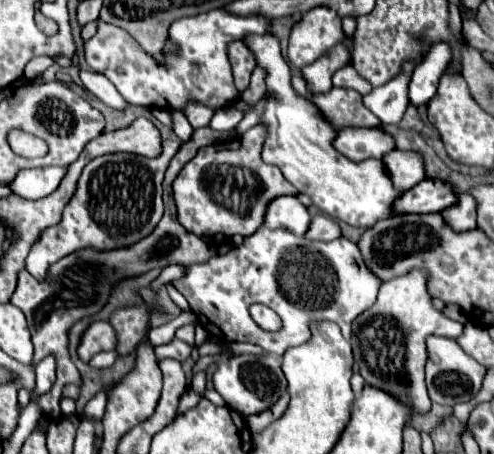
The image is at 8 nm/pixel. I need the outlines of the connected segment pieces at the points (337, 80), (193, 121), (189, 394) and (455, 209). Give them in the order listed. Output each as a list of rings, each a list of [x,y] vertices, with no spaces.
[[[351,64],[343,70],[339,70],[335,76],[333,76],[333,84],[335,86],[341,86],[341,88],[353,88],[357,90],[359,94],[369,94],[373,90],[373,86],[369,86],[369,82],[365,82],[365,78],[361,78],[353,68]]]
[[[187,102],[181,112],[187,116],[187,120],[189,120],[189,124],[191,124],[193,128],[201,128],[201,126],[207,126],[207,124],[211,122],[211,118],[213,118],[213,114],[215,114],[217,110],[205,106],[205,104],[201,104],[201,102]]]
[[[187,390],[185,394],[183,394],[183,398],[181,398],[181,402],[179,402],[179,408],[177,408],[177,416],[181,416],[181,414],[185,414],[189,408],[193,408],[197,402],[201,400],[201,396],[197,394],[197,392],[193,392],[193,390]]]
[[[459,194],[459,202],[441,214],[453,230],[473,230],[477,218],[477,200],[471,194]]]

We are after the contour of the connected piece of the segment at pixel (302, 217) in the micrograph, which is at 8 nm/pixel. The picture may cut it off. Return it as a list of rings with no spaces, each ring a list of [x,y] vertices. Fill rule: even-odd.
[[[293,196],[275,198],[269,204],[267,216],[265,216],[265,226],[285,228],[297,236],[303,236],[307,232],[309,222],[311,222],[309,210],[299,202],[299,198],[293,198]]]

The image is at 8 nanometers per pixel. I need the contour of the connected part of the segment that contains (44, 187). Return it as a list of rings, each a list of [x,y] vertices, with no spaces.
[[[51,166],[51,168],[33,168],[33,170],[21,170],[17,178],[9,184],[9,188],[29,200],[37,200],[41,196],[51,194],[65,176],[65,168]]]

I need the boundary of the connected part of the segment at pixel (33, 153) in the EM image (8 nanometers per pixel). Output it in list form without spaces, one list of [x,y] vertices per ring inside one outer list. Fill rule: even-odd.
[[[11,130],[7,134],[7,142],[11,146],[11,150],[17,156],[25,156],[25,158],[37,158],[37,156],[45,156],[47,154],[47,144],[33,136],[33,134],[25,134],[23,130]]]

